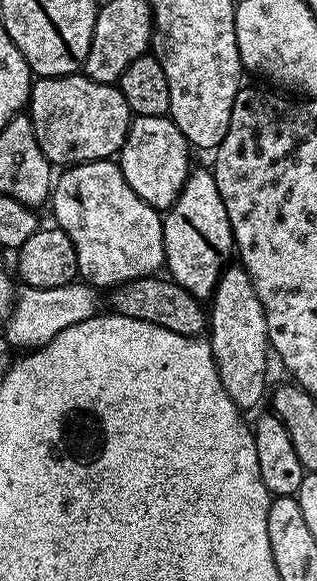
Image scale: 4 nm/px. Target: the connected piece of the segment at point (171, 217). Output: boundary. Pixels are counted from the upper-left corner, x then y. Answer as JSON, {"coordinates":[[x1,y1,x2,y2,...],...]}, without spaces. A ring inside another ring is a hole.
{"coordinates":[[199,166,192,167,190,174,187,175,187,184,163,216,163,259,166,271,170,279,184,287,189,294,198,298,207,298,218,286,224,269,232,263,234,252,235,235,231,233,229,214,225,214,225,202,221,202,221,194,215,185,214,171,207,169,206,172]]}

